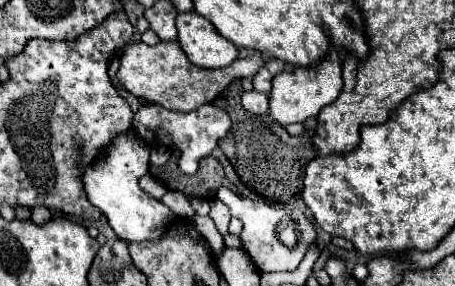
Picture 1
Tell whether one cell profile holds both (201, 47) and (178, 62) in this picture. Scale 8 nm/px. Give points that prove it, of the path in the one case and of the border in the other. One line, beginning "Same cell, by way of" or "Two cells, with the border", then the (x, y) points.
Two cells, with the border (177, 41), (183, 52), (188, 56), (188, 59), (196, 67), (206, 69), (227, 67), (238, 58)

